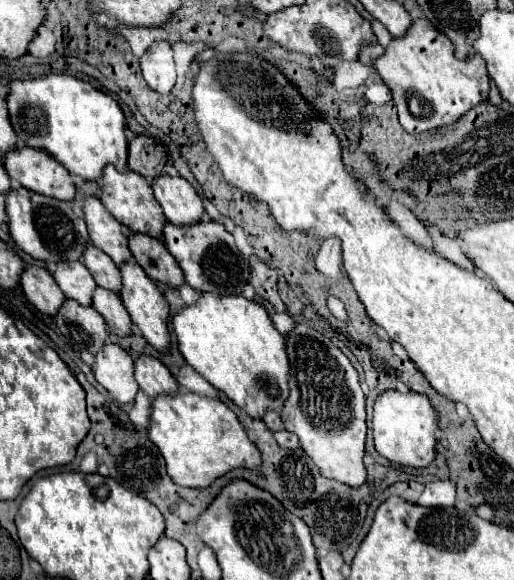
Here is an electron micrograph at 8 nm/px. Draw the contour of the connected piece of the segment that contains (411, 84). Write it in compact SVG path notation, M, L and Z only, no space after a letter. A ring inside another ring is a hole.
M426 18L412 20L408 32L390 42L384 54L374 60L374 70L390 88L400 124L410 134L454 124L464 112L488 98L490 90L484 58L474 52L466 60L458 60L452 42Z

